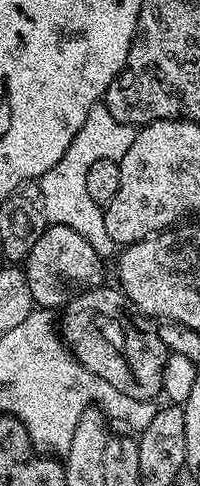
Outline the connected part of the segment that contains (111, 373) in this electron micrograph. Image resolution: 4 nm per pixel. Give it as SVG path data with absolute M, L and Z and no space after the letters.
M103 285L88 289L63 308L60 315L61 336L65 345L80 363L98 378L134 399L155 400L162 391L163 369L168 356L155 324L143 316L139 309L115 286Z

